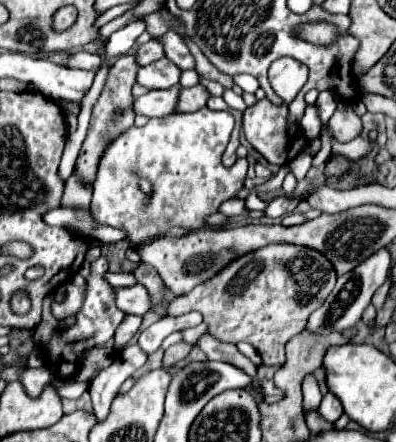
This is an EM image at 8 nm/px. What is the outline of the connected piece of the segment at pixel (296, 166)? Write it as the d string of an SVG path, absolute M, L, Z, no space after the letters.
M301 153L289 163L291 172L294 174L297 181L306 177L307 172L312 166L313 157L306 153Z

